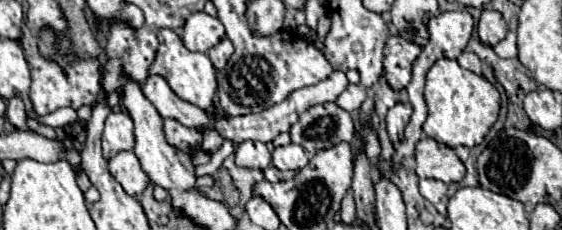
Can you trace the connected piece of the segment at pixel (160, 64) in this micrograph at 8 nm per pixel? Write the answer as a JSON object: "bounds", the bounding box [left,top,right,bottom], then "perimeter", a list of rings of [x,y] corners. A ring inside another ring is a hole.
{"bounds":[149,29,217,111],"perimeter":[[[161,29],[157,33],[157,39],[159,39],[159,49],[157,49],[157,57],[149,73],[157,73],[165,77],[165,81],[175,91],[175,95],[179,95],[183,101],[189,101],[203,111],[211,111],[213,95],[217,91],[217,81],[215,81],[215,69],[209,57],[205,53],[193,53],[185,49],[183,41],[171,29]]]}

